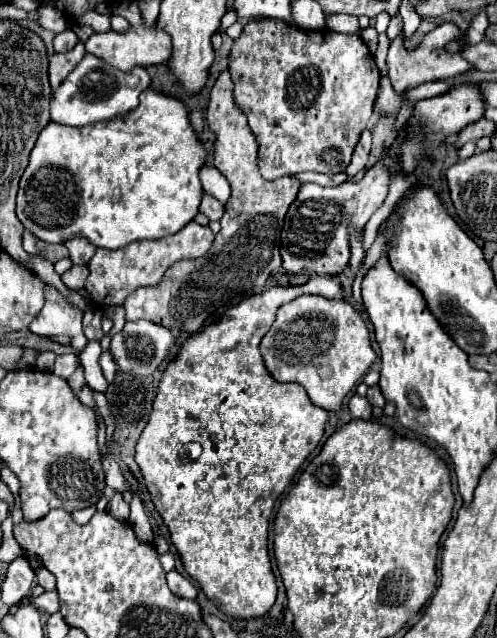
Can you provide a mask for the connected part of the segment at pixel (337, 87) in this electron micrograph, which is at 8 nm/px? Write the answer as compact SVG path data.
M273 18L249 20L229 52L229 72L235 86L235 104L249 120L249 128L259 144L259 170L267 180L305 170L327 176L345 172L355 144L371 118L381 78L379 70L375 70L373 54L357 34L341 34L327 28L303 30Z

